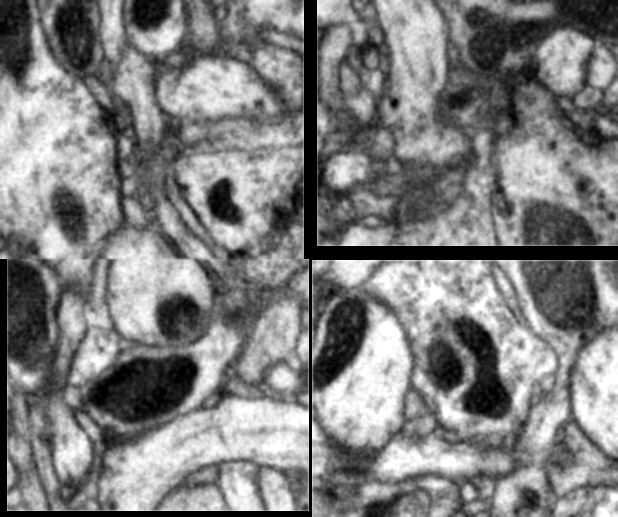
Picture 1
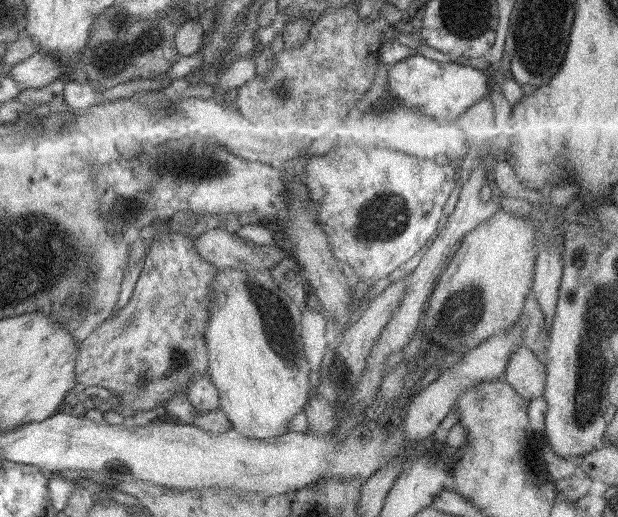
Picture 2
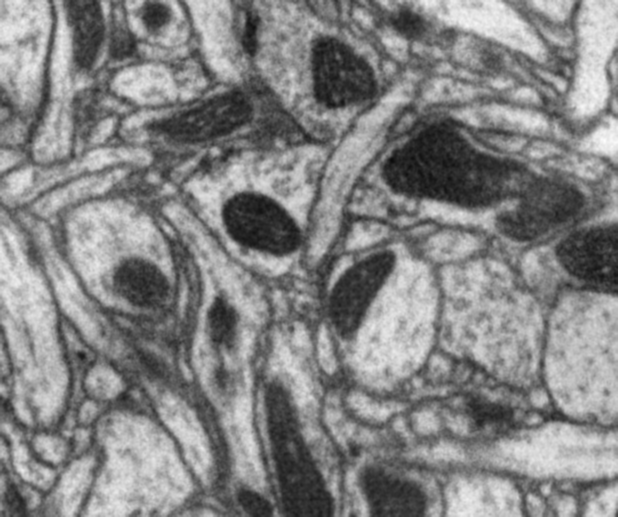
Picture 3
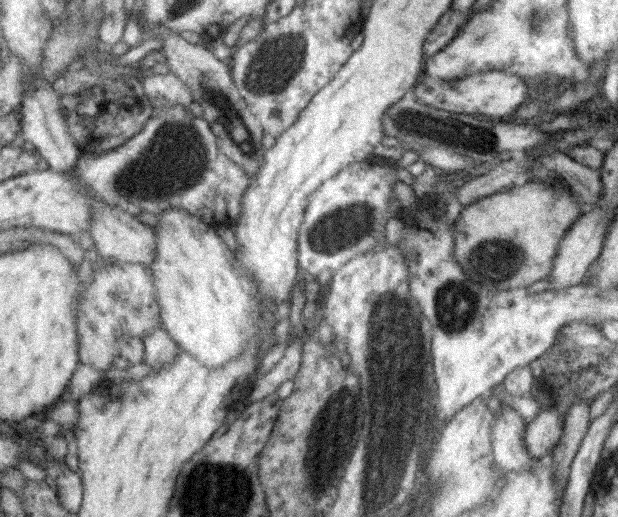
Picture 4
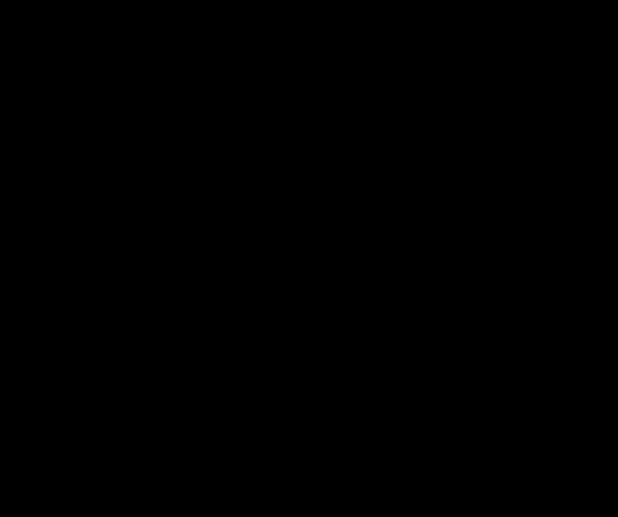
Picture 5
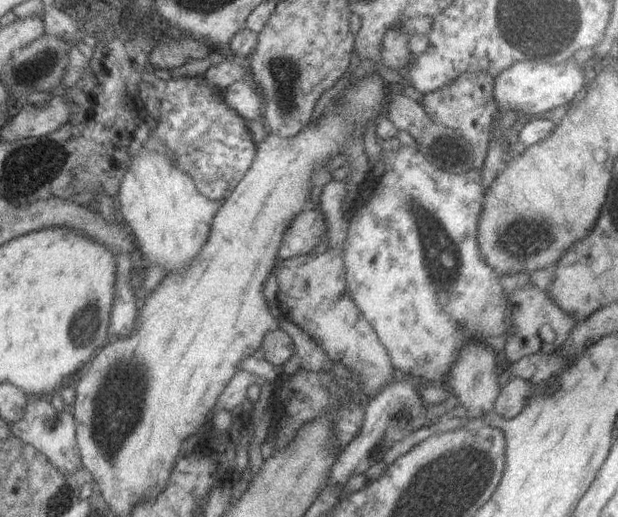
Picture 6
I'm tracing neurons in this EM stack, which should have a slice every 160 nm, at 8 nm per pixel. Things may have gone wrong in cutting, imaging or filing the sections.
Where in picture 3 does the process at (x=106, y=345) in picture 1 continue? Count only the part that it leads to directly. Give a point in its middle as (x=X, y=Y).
(x=102, y=382)

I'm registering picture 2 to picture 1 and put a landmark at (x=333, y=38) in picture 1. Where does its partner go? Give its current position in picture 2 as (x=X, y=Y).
(x=297, y=54)

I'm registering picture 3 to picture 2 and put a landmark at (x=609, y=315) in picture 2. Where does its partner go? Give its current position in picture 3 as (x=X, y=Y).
(x=5, y=311)

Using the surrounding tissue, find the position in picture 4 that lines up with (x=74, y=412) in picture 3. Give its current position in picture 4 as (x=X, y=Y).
(x=540, y=403)

